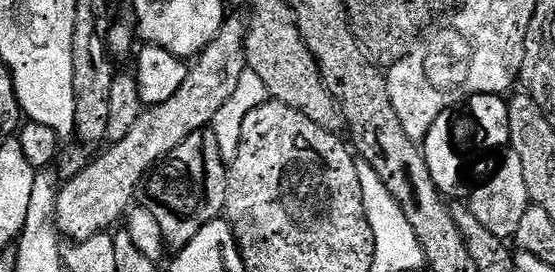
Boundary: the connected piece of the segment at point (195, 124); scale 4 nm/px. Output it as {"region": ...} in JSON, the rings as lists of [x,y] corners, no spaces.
{"region":[[[229,16],[218,31],[216,38],[195,58],[194,64],[189,68],[186,75],[186,83],[182,83],[182,87],[178,87],[178,92],[171,99],[166,99],[166,103],[147,106],[124,139],[109,144],[107,146],[108,150],[101,157],[100,154],[93,156],[92,162],[81,174],[67,181],[56,197],[55,224],[57,230],[65,238],[66,236],[69,237],[67,239],[69,242],[88,240],[92,236],[98,236],[111,230],[111,225],[120,216],[121,220],[129,212],[134,201],[132,196],[135,193],[137,196],[144,178],[159,165],[160,160],[170,151],[174,151],[174,147],[178,147],[178,143],[182,143],[182,139],[186,139],[194,131],[211,126],[214,115],[218,115],[218,111],[222,111],[222,103],[226,103],[226,99],[230,99],[230,95],[234,95],[240,77],[246,68],[244,60],[245,30],[246,21],[243,16]]]}

